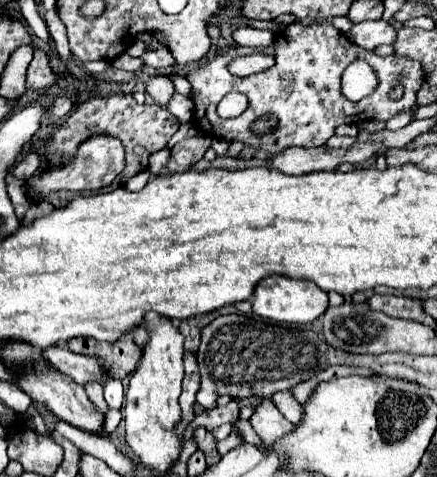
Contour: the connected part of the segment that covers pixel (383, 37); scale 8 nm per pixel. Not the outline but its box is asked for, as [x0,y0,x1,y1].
[347,20,397,50]

